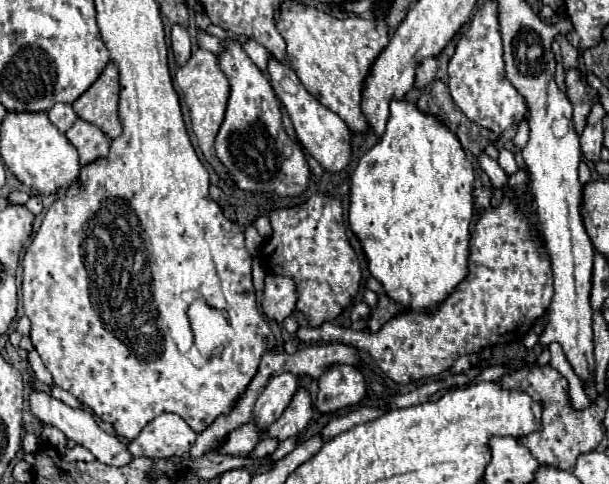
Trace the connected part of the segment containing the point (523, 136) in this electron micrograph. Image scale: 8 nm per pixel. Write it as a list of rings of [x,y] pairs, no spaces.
[[[524,118],[519,124],[516,132],[516,137],[514,137],[514,143],[517,147],[524,148],[529,140],[529,126]]]

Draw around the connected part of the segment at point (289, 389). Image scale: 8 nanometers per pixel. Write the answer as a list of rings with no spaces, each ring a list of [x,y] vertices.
[[[282,373],[270,379],[270,383],[266,385],[266,389],[262,391],[262,395],[254,405],[256,423],[260,427],[274,423],[282,415],[282,411],[288,407],[296,391],[298,391],[298,377],[292,373]]]

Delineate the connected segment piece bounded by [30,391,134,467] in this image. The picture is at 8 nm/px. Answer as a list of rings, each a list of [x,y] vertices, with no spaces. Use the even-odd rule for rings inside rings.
[[[32,391],[32,395],[30,395],[30,409],[32,409],[34,417],[38,417],[42,423],[50,423],[50,425],[58,427],[68,439],[72,439],[76,445],[86,447],[104,465],[124,467],[124,465],[128,465],[134,459],[130,455],[130,451],[126,449],[126,445],[120,443],[116,439],[116,435],[108,435],[106,431],[102,431],[98,427],[98,423],[94,421],[94,417],[88,411],[84,411],[84,409],[72,409],[72,407],[64,405],[62,401],[50,397],[48,393],[40,393],[40,391]]]

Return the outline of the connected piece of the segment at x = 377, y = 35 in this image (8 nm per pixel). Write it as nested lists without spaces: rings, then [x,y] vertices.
[[[288,1],[280,9],[276,27],[286,41],[288,65],[298,75],[302,85],[324,107],[334,111],[352,133],[368,133],[370,125],[362,113],[362,91],[376,57],[390,41],[388,23],[360,17],[348,17],[340,21],[316,9],[308,11],[296,1]]]

